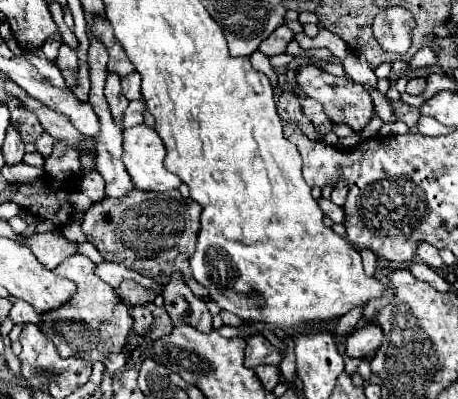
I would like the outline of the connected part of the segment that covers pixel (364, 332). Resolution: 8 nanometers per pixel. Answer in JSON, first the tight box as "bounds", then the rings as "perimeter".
{"bounds":[345,324,383,358],"perimeter":[[[369,324],[365,328],[355,330],[349,340],[345,342],[345,354],[351,358],[361,358],[367,356],[369,352],[375,352],[383,342],[383,330],[375,324]]]}

